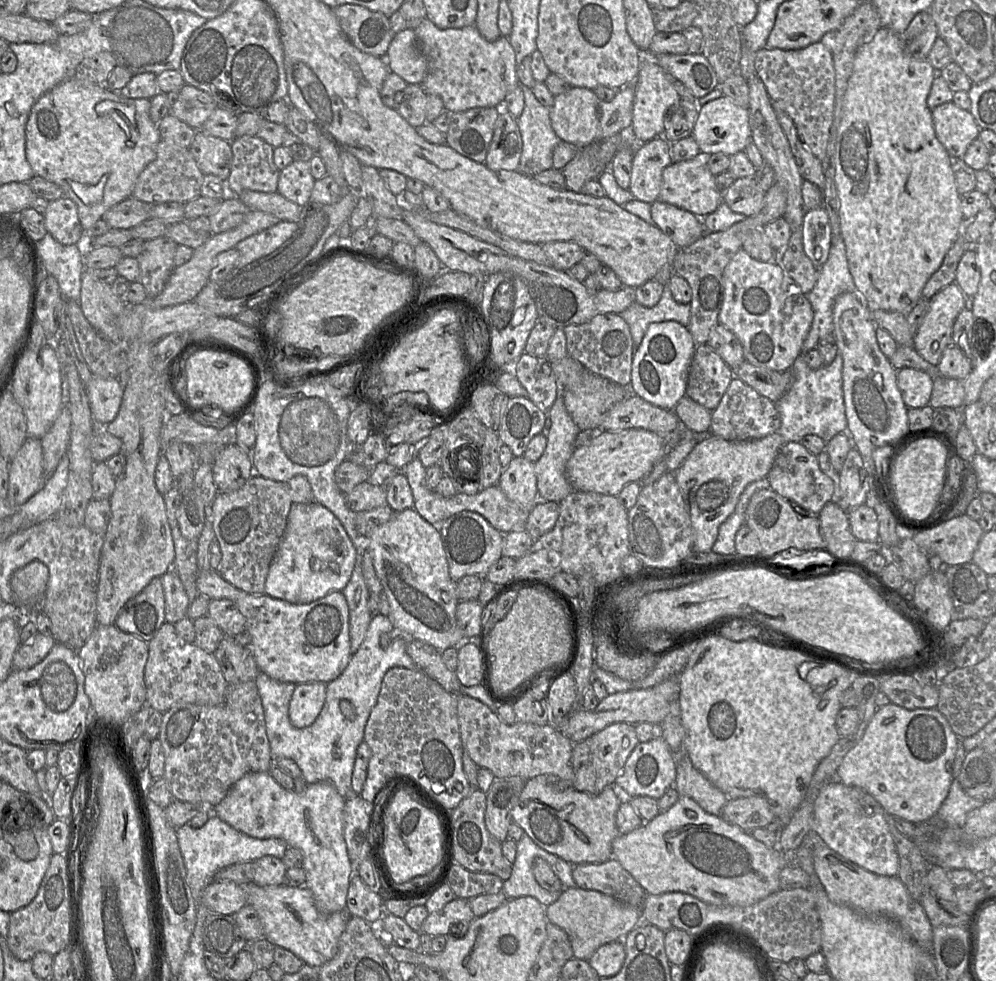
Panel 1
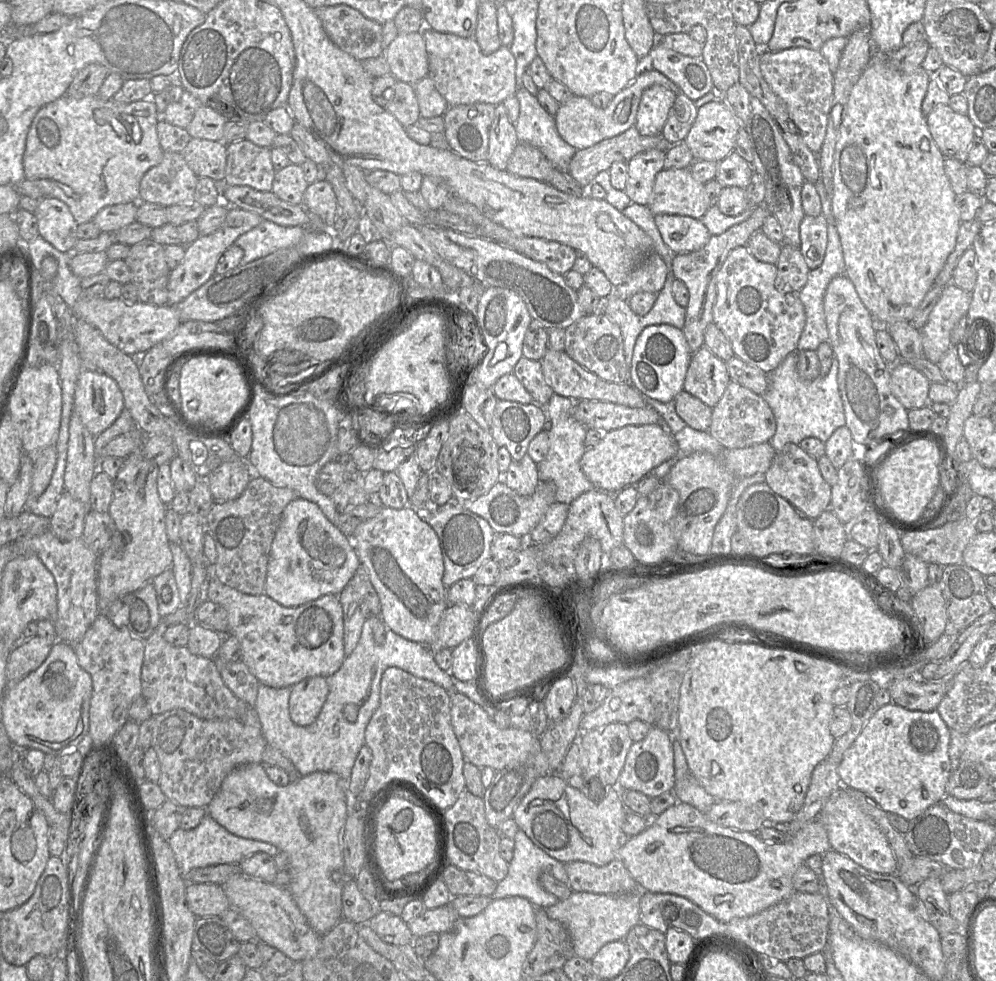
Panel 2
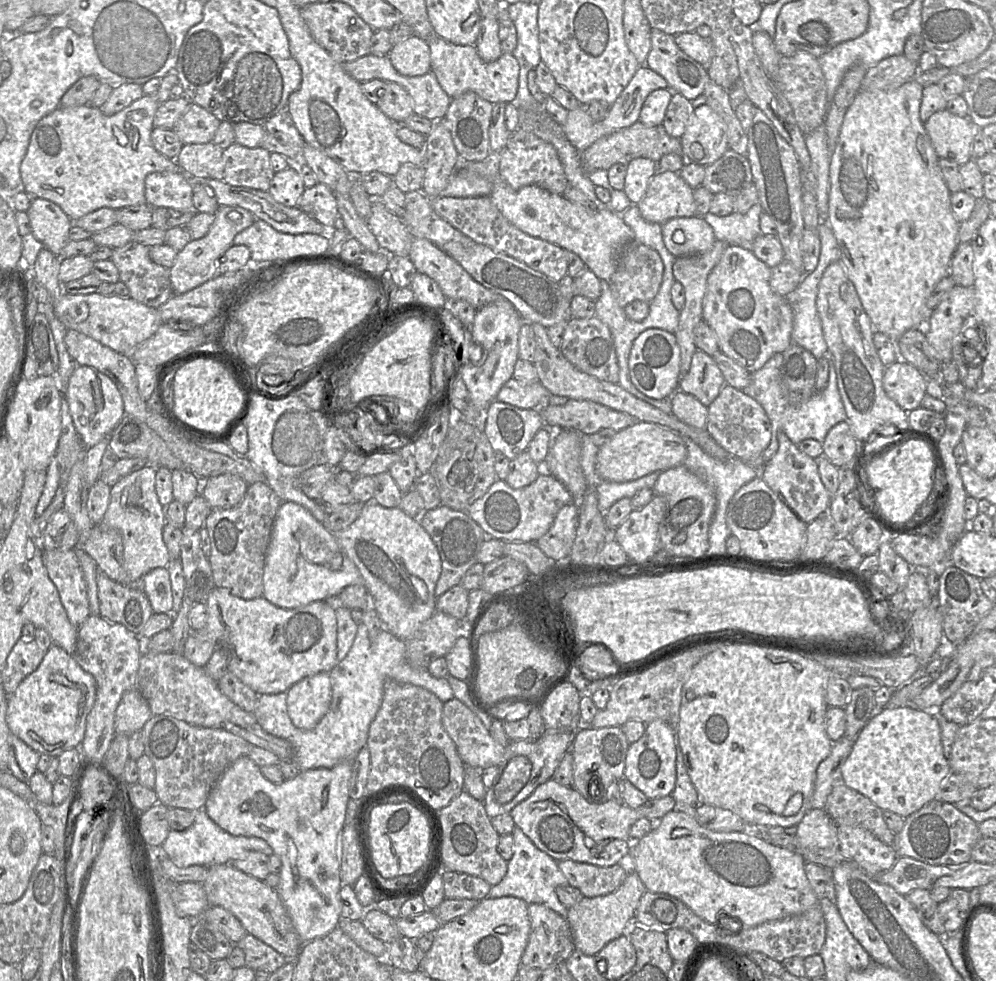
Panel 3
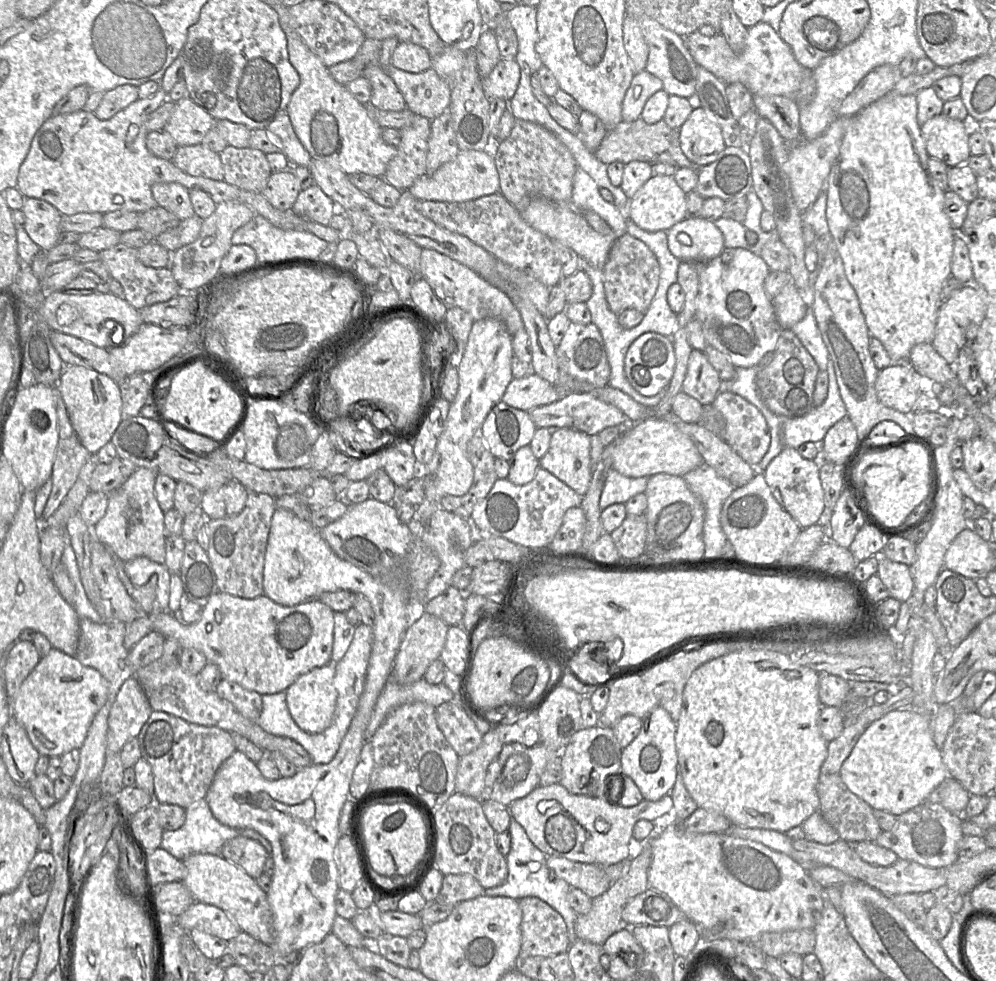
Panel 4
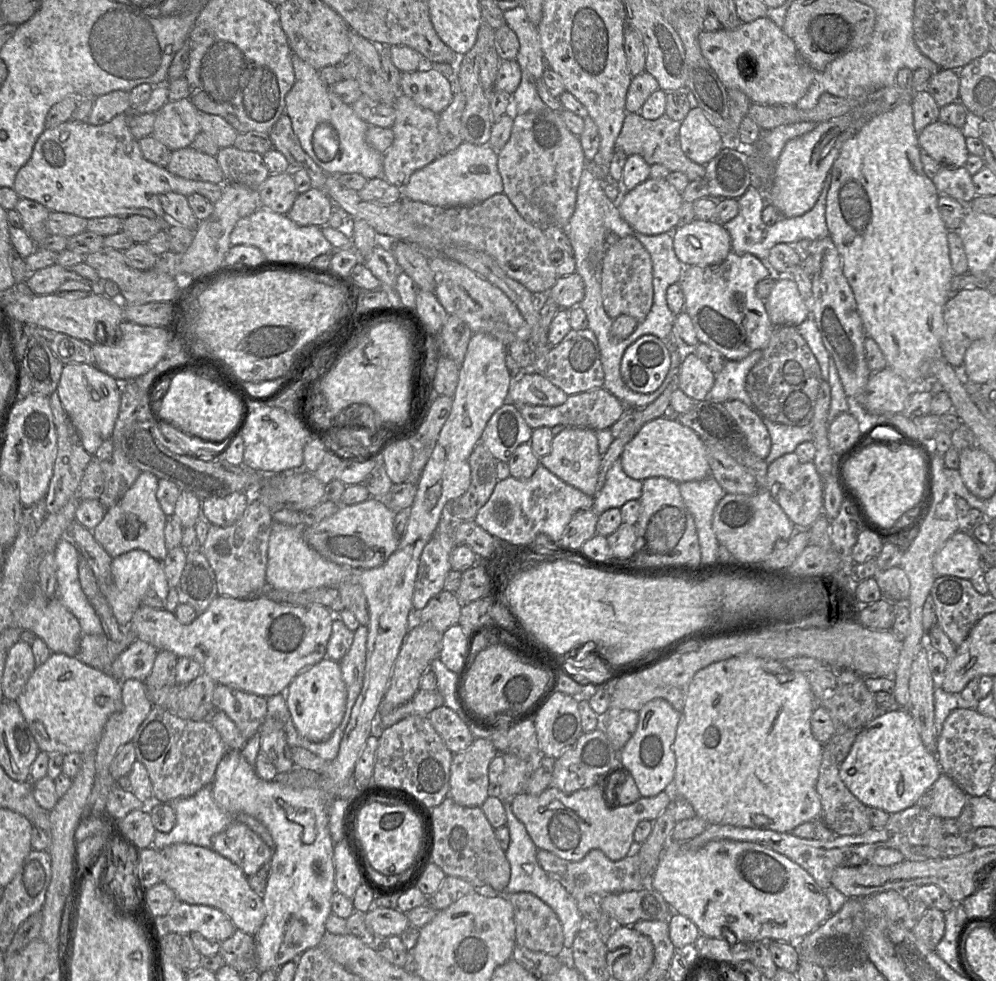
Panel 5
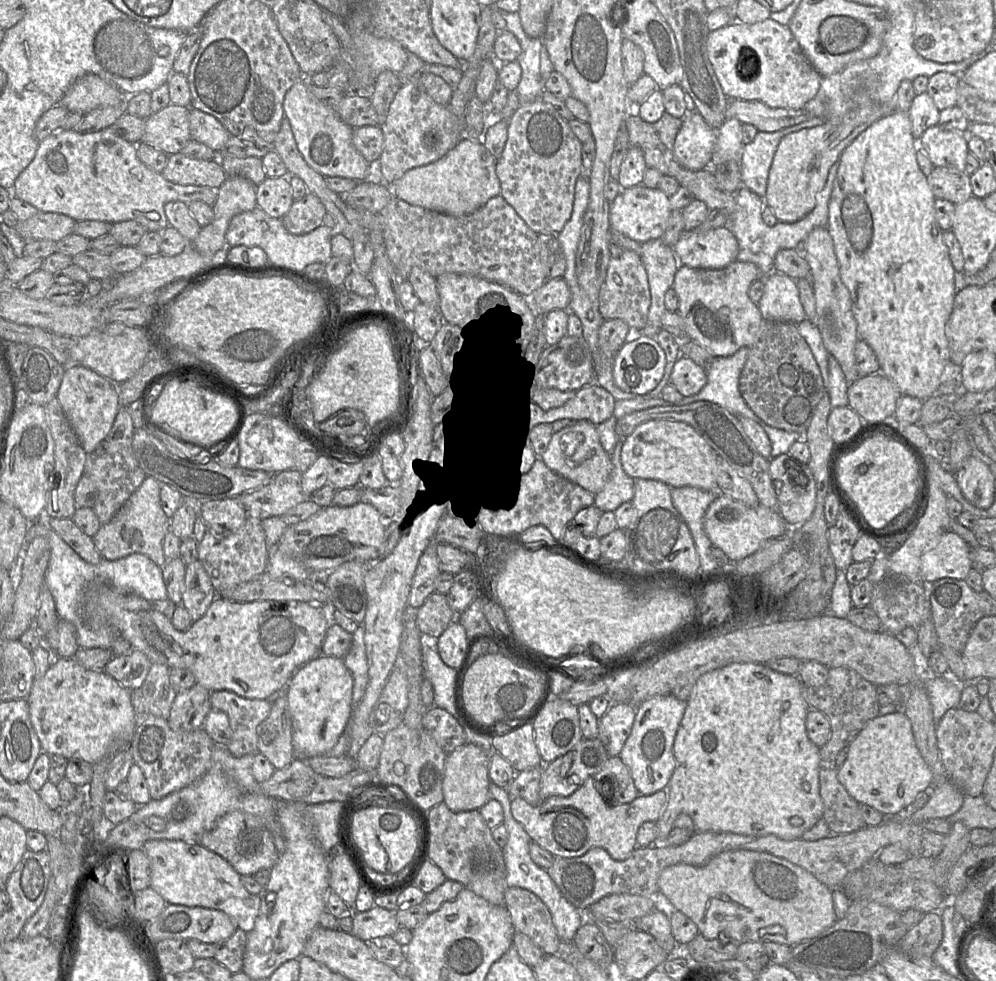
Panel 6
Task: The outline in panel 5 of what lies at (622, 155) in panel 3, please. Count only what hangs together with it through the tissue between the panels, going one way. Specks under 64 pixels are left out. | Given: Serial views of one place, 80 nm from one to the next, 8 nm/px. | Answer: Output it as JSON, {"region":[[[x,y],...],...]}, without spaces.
{"region":[[[639,113],[626,114],[621,131],[615,142],[615,150],[621,150],[627,156],[640,155],[650,166],[662,164],[670,172],[682,172],[688,177],[690,182],[702,179],[705,176],[705,165],[697,164],[683,152],[679,136],[680,125],[680,121],[671,119],[666,113],[656,120],[644,119]]]}

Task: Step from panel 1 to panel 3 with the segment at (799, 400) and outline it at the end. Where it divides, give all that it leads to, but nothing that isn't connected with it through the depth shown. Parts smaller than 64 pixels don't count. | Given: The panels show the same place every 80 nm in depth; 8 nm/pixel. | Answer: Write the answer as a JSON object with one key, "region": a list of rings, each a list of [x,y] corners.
{"region":[[[782,353],[774,354],[759,370],[752,372],[751,383],[742,391],[756,400],[765,410],[772,426],[770,444],[762,453],[765,463],[776,454],[778,443],[778,431],[783,430],[794,444],[799,444],[805,439],[815,439],[823,443],[829,430],[836,424],[847,420],[846,411],[842,402],[836,377],[836,369],[833,359],[829,361],[829,378],[826,387],[822,391],[816,391],[811,398],[800,406],[792,406],[783,396],[783,383],[781,381],[780,366],[783,361]]]}

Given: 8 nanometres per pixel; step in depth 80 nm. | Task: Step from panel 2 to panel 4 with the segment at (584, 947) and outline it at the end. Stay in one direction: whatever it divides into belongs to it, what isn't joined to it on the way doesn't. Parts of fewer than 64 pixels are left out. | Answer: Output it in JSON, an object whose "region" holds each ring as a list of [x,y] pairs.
{"region":[[[649,839],[644,843],[637,843],[630,859],[630,867],[627,873],[616,882],[612,883],[610,888],[603,894],[592,899],[591,910],[587,914],[577,916],[575,922],[576,937],[590,943],[603,945],[604,942],[621,927],[622,911],[626,904],[635,896],[646,891],[648,887],[648,870],[652,861],[651,845]]]}

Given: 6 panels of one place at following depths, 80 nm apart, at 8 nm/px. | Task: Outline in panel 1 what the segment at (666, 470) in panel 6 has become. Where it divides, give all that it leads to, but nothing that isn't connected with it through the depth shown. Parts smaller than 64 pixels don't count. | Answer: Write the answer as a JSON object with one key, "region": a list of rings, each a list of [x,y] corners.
{"region":[[[642,428],[598,430],[598,436],[589,444],[574,450],[566,464],[566,477],[574,491],[618,496],[625,485],[641,481],[666,453],[666,440],[652,431]]]}

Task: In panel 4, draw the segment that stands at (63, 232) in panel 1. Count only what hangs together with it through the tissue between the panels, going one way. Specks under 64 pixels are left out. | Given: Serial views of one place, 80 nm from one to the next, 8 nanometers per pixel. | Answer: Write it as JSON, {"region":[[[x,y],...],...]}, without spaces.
{"region":[[[25,197],[21,211],[25,216],[24,229],[31,240],[43,252],[54,248],[61,233],[61,213],[44,200]]]}

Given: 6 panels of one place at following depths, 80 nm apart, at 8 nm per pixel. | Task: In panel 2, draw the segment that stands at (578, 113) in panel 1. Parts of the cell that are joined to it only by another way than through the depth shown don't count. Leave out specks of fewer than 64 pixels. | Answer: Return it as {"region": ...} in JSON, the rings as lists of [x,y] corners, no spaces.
{"region":[[[644,64],[636,78],[617,93],[606,108],[595,107],[588,97],[574,95],[569,101],[560,104],[554,116],[559,135],[576,150],[583,150],[624,133],[635,125],[642,93],[653,85],[664,86],[673,92],[673,85],[669,78]]]}

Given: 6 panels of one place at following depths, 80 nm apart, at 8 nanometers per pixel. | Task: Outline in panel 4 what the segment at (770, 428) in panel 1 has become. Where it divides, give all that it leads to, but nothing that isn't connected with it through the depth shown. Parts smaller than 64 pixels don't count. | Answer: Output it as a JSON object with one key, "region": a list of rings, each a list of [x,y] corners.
{"region":[[[732,392],[718,393],[712,405],[726,420],[724,441],[746,463],[757,467],[771,441],[763,414],[755,405]]]}

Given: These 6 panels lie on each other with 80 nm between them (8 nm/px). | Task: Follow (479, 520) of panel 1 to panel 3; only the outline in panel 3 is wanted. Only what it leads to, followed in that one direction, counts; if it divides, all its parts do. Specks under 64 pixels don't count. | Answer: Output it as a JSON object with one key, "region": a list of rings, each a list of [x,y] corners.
{"region":[[[444,505],[424,511],[419,522],[432,538],[441,558],[442,571],[435,587],[435,595],[439,597],[460,584],[466,571],[478,562],[478,553],[486,535],[467,512],[456,511]]]}

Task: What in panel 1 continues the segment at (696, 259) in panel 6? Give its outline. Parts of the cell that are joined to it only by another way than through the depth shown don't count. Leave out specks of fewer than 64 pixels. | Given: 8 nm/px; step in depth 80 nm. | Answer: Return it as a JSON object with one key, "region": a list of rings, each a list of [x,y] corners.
{"region":[[[660,200],[650,205],[656,226],[679,248],[692,245],[707,232],[703,220],[687,210]]]}

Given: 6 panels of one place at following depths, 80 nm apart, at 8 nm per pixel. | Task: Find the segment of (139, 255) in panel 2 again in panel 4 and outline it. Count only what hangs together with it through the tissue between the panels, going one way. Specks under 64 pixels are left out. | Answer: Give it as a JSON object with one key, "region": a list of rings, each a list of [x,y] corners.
{"region":[[[122,243],[99,252],[100,261],[108,268],[112,279],[117,280],[123,287],[125,300],[137,310],[146,306],[165,302],[180,294],[182,291],[173,277],[170,265],[165,268],[152,268],[142,264],[138,251]]]}

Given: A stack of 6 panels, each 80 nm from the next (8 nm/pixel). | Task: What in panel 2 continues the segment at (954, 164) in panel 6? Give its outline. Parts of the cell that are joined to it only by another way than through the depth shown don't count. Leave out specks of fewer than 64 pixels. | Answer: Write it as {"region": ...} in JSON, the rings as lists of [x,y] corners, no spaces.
{"region":[[[948,104],[938,105],[927,116],[930,133],[945,158],[967,162],[970,145],[978,131],[968,115],[955,112]]]}

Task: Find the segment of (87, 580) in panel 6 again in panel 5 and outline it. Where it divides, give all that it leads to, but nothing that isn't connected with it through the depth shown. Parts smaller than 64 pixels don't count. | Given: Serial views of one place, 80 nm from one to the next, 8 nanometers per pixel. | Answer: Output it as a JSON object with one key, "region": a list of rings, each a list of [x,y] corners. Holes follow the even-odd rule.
{"region":[[[61,538],[54,555],[57,571],[56,597],[77,618],[83,635],[103,634],[101,621],[81,588],[78,550],[67,539]],[[132,550],[112,559],[111,563],[112,583],[101,586],[101,591],[106,597],[112,612],[120,626],[129,627],[135,611],[139,608],[141,600],[148,590],[153,589],[158,597],[165,603],[169,585],[164,573],[162,563],[152,558],[143,550]]]}

